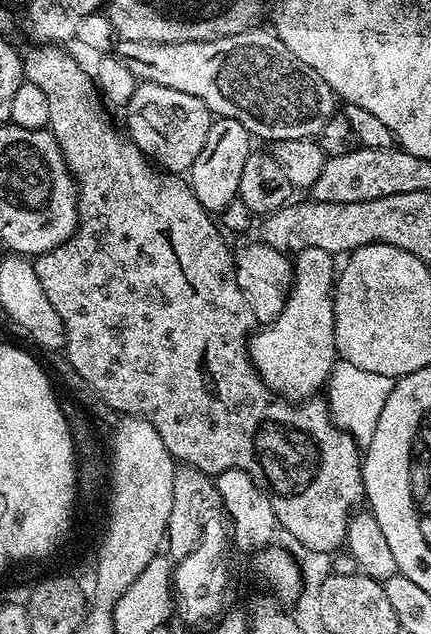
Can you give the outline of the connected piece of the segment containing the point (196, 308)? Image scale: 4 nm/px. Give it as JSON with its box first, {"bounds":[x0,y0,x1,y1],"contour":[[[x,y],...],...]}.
{"bounds":[22,43,365,554],"contour":[[[39,43],[31,49],[28,53],[22,54],[23,59],[23,75],[26,81],[33,83],[37,87],[41,87],[41,91],[45,91],[45,100],[49,102],[49,128],[52,135],[57,139],[57,143],[61,147],[61,155],[65,159],[67,164],[67,170],[71,173],[71,176],[75,179],[77,186],[77,192],[79,194],[79,224],[75,226],[75,234],[69,238],[65,243],[61,243],[57,247],[53,247],[53,251],[48,253],[38,254],[34,258],[33,264],[35,267],[35,274],[37,279],[41,283],[41,291],[45,291],[45,299],[49,299],[49,303],[53,303],[53,311],[57,311],[57,315],[61,319],[63,324],[63,335],[65,338],[65,354],[67,353],[67,361],[75,368],[75,373],[108,405],[111,409],[116,409],[119,415],[130,415],[133,417],[144,417],[146,421],[152,425],[157,431],[157,435],[161,435],[161,443],[165,443],[165,447],[171,453],[171,456],[175,458],[176,462],[182,463],[184,466],[192,469],[200,469],[201,472],[208,475],[218,475],[221,472],[229,471],[230,469],[240,469],[247,475],[249,479],[256,484],[257,488],[264,493],[269,499],[269,503],[272,504],[273,511],[275,512],[275,519],[280,530],[283,529],[292,537],[295,541],[300,541],[299,545],[304,549],[312,549],[313,551],[321,551],[328,554],[334,554],[336,551],[344,548],[347,540],[347,528],[349,527],[349,519],[352,513],[356,512],[357,506],[355,505],[358,501],[364,500],[365,494],[363,491],[363,466],[361,464],[361,449],[356,444],[355,439],[350,436],[345,430],[341,430],[332,421],[331,410],[328,409],[328,403],[322,396],[316,395],[310,399],[304,399],[298,403],[292,403],[274,393],[268,389],[266,383],[259,377],[255,371],[255,365],[251,361],[251,354],[249,352],[249,338],[252,336],[253,330],[256,328],[257,322],[253,311],[249,311],[249,303],[245,303],[245,295],[241,295],[241,287],[237,287],[237,275],[235,274],[235,259],[233,256],[232,246],[227,246],[223,242],[224,234],[221,232],[220,226],[213,220],[212,214],[208,213],[206,209],[201,207],[201,203],[197,203],[197,199],[193,195],[190,184],[180,174],[169,173],[158,167],[145,156],[137,146],[132,143],[122,132],[119,133],[114,129],[113,126],[107,122],[107,117],[103,113],[99,113],[98,101],[101,101],[100,94],[97,92],[96,82],[93,80],[92,74],[87,73],[66,53],[66,48],[60,47],[55,43]]]}

